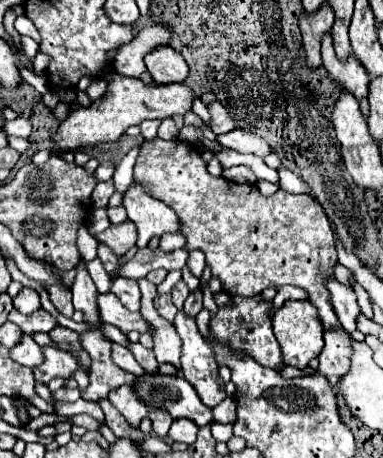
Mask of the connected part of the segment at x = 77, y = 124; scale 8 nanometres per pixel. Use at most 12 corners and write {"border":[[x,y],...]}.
{"border":[[113,75],[53,135],[55,153],[117,141],[131,125],[191,111],[185,83]]}

